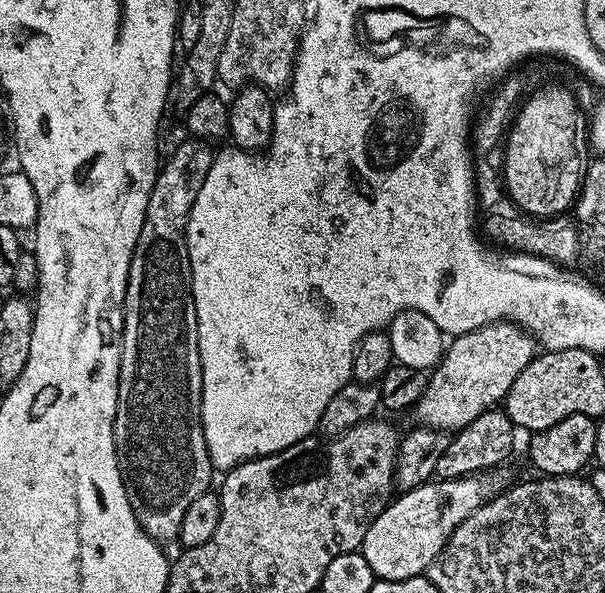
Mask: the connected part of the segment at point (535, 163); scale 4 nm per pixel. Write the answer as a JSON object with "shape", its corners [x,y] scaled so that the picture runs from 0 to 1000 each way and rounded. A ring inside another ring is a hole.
{"shape":[[[909,145],[888,152],[863,175],[836,228],[830,275],[833,315],[845,339],[863,359],[894,371],[927,364],[944,344],[952,342],[974,282],[969,191],[960,189],[955,164],[939,147]]]}

